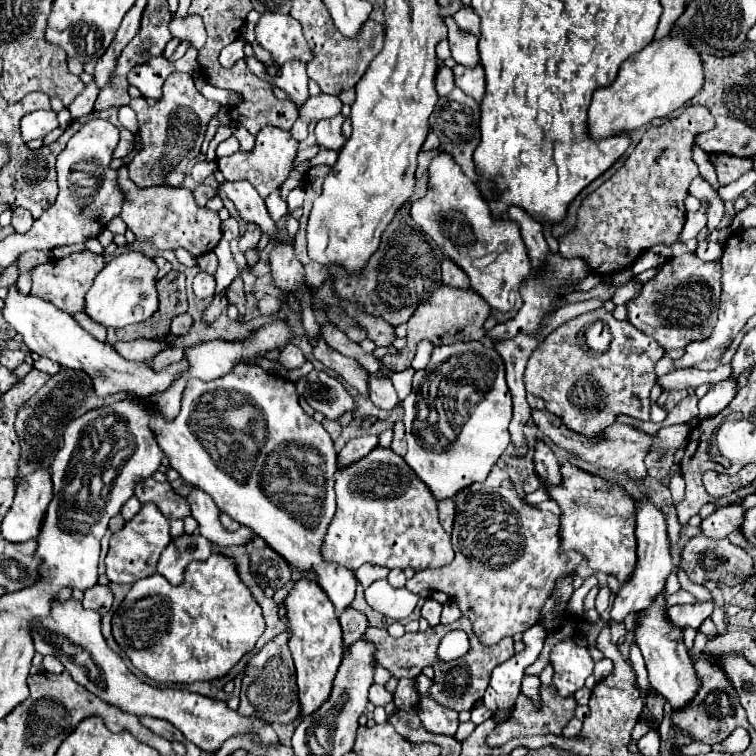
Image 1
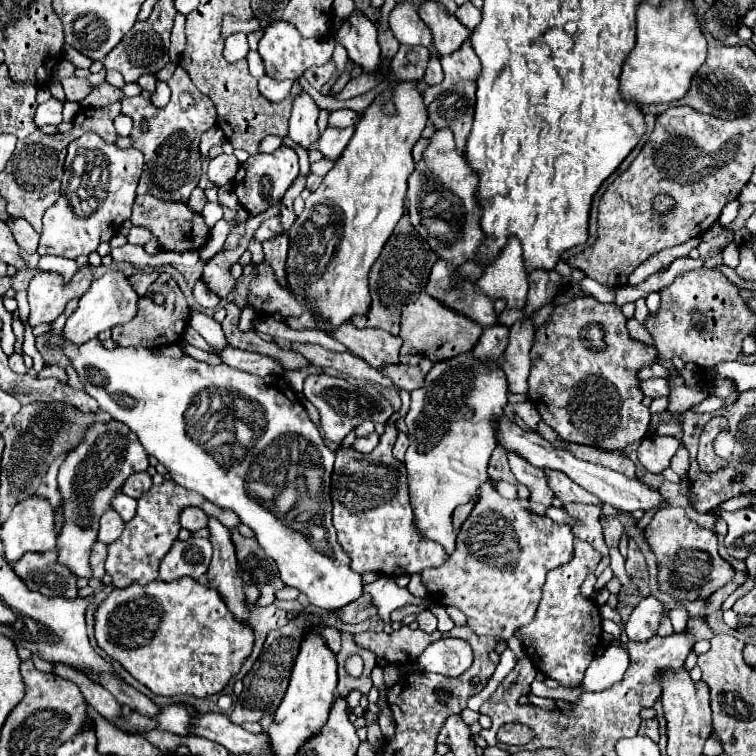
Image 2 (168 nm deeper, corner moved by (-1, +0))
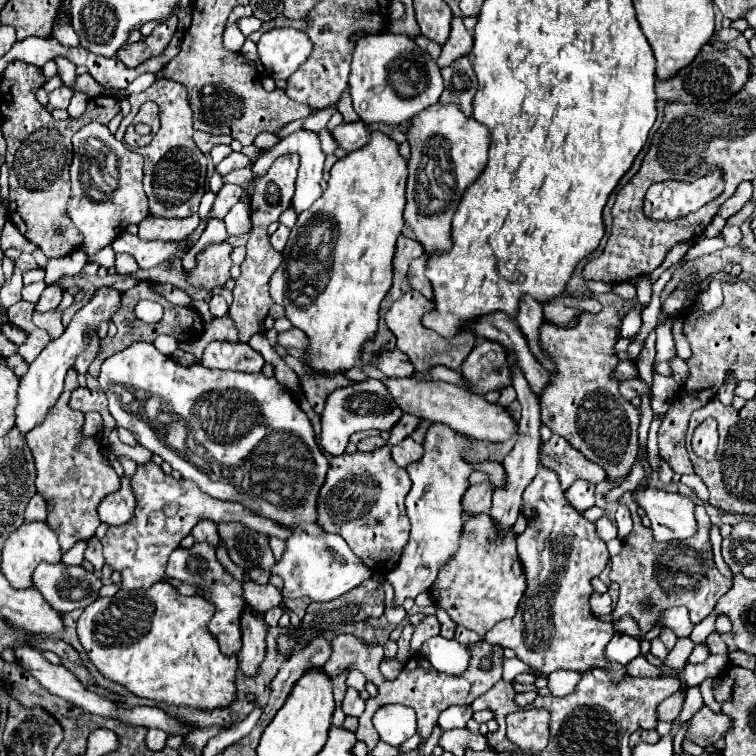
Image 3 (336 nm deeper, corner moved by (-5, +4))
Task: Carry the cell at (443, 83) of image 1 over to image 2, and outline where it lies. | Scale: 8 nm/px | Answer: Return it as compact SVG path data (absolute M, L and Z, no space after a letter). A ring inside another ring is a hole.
M430 57L430 63L428 63L428 69L426 69L426 75L424 75L424 83L426 85L440 85L444 79L444 71L442 71L442 65L438 61L438 57Z

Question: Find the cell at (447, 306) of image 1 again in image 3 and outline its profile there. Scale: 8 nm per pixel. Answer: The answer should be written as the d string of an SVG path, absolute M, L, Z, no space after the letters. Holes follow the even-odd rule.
M408 291L398 301L392 303L388 313L384 315L384 321L386 321L388 329L396 335L396 347L410 357L416 371L424 373L424 371L430 371L436 365L458 369L462 365L462 361L468 357L468 353L472 351L476 337L474 337L472 331L460 331L454 339L444 339L438 333L424 329L422 327L422 315L428 313L430 309L432 309L432 301L424 299L418 291Z

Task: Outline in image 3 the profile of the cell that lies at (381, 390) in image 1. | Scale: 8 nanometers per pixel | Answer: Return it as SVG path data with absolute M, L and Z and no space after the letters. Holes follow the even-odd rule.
M288 329L288 331L278 333L278 345L284 347L288 355L300 359L304 355L308 339L306 339L306 335L300 329Z

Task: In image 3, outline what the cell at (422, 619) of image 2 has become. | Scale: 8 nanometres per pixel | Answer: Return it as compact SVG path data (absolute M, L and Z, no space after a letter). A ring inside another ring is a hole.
M426 617L422 623L418 623L418 625L414 627L414 633L412 633L412 639L410 641L412 653L416 653L426 639L436 637L438 633L440 633L440 623L438 623L436 617Z

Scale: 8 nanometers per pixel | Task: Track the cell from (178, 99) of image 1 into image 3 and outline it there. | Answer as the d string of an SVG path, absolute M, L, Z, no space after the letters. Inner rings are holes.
M160 79L152 83L146 91L130 95L128 97L132 111L128 117L122 119L120 127L116 131L116 139L124 142L126 127L136 117L138 109L146 101L154 101L160 107L160 129L154 135L154 139L146 147L138 147L138 151L144 157L144 191L150 203L150 213L156 217L190 217L198 211L200 199L204 195L204 183L206 183L206 157L198 151L198 147L192 141L192 109L188 105L188 93L186 87Z

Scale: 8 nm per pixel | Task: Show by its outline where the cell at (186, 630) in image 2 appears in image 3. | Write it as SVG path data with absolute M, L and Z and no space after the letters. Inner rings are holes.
M164 581L148 589L120 589L114 597L98 597L84 609L76 621L80 645L86 649L94 667L110 681L120 683L130 693L142 699L152 699L164 705L184 705L192 709L222 709L236 699L236 657L220 655L218 641L208 633L208 621L214 615L212 603L194 595L178 595L176 589Z

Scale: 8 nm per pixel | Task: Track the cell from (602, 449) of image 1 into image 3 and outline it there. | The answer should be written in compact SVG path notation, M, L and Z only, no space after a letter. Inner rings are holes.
M552 435L552 439L540 447L540 465L556 471L562 489L568 489L576 479L598 485L606 477L598 465L584 459L580 451L570 447L560 435Z

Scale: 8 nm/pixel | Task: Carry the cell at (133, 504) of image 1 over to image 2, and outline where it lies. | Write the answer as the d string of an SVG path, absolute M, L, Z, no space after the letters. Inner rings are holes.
M120 493L120 495L114 497L112 507L114 507L114 511L120 513L120 517L124 521L130 521L136 515L136 499L132 499L132 497L124 495L124 493Z

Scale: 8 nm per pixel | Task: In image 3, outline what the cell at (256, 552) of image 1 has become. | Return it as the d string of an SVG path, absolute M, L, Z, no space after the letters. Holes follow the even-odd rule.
M220 523L218 535L226 545L230 559L238 567L270 569L274 565L274 557L272 557L266 535L252 531L242 523Z

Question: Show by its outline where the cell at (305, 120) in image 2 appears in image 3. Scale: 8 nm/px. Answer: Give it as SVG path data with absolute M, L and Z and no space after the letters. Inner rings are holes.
M300 129L300 131L292 133L290 137L282 139L276 147L266 150L258 158L252 168L253 181L248 181L244 186L243 195L240 199L241 202L246 204L251 203L255 179L265 175L275 159L286 153L298 153L298 155L300 155L300 169L298 169L296 193L294 193L294 199L292 199L292 209L294 209L296 213L302 213L302 211L306 211L306 209L308 209L308 207L310 207L310 205L312 205L312 203L322 195L320 181L322 181L322 167L324 167L324 159L326 159L326 155L324 155L324 153L322 153L322 149L320 149L320 139L318 139L318 135L316 135L316 133L312 133L312 131L304 131L304 129Z

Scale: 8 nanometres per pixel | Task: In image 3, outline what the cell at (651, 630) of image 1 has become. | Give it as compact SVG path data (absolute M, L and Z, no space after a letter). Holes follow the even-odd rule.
M702 707L690 721L690 729L686 733L696 745L706 747L708 743L716 743L732 729L732 719L722 713L712 713L708 707Z

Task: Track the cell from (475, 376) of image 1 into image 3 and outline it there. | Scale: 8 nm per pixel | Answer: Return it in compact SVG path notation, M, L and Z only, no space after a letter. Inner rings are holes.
M434 423L424 441L424 457L406 469L412 479L412 489L406 497L406 511L412 521L412 531L400 563L386 573L386 579L394 587L394 607L402 607L406 599L414 599L416 595L428 591L436 581L438 569L458 549L458 539L464 525L460 501L468 489L468 475L472 473L470 463L462 457L462 451L468 447L468 437L452 431L448 425Z

